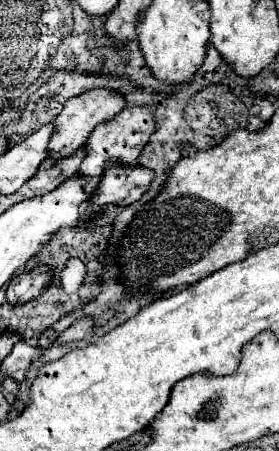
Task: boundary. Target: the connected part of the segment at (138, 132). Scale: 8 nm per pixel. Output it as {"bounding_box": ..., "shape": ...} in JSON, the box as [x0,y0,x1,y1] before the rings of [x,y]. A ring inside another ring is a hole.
{"bounding_box":[78,105,156,195],"shape":[[[128,105],[124,111],[120,111],[114,119],[112,119],[112,125],[98,125],[88,141],[84,143],[84,149],[86,149],[86,157],[84,161],[80,163],[78,167],[78,173],[80,177],[86,179],[84,183],[84,191],[88,195],[94,193],[96,185],[100,183],[102,175],[104,175],[104,167],[108,161],[114,161],[116,165],[134,165],[142,147],[146,145],[146,141],[150,139],[150,135],[154,133],[154,127],[156,127],[156,121],[154,121],[154,115],[152,115],[154,107],[138,107],[138,105]]]}

